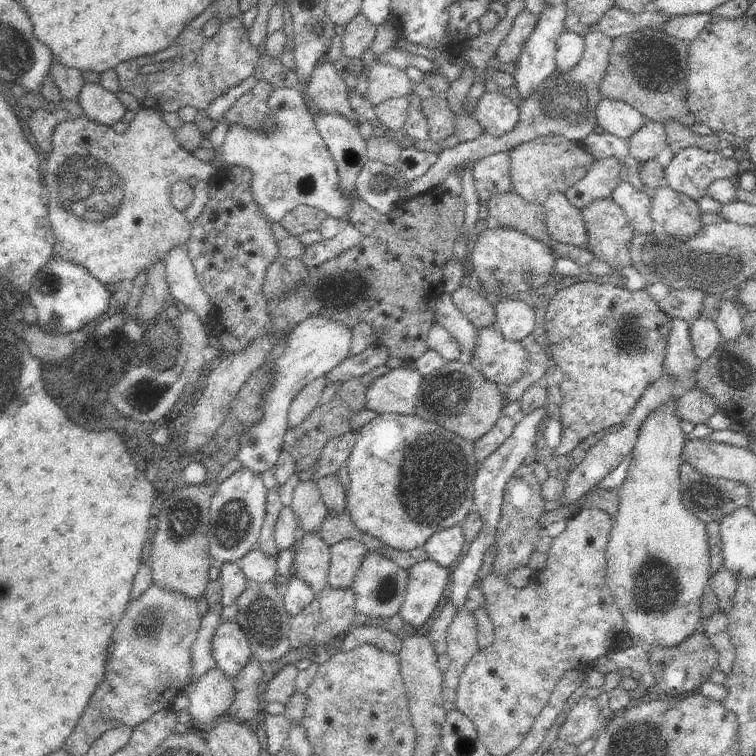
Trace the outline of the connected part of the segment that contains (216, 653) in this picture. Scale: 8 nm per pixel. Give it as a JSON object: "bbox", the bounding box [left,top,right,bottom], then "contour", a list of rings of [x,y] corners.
{"bbox":[212,621,253,678],"contour":[[[222,621],[212,636],[212,656],[217,668],[236,678],[253,659],[250,642],[238,622]]]}

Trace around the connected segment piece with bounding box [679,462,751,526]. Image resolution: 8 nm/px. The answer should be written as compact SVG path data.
M684 462L680 466L679 482L682 503L706 526L710 522L719 524L722 522L722 518L726 518L730 512L734 512L736 508L742 508L742 506L749 506L751 502L750 488L746 484L705 476L689 463Z

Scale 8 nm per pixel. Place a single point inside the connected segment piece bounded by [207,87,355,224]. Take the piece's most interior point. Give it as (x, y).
(290, 167)

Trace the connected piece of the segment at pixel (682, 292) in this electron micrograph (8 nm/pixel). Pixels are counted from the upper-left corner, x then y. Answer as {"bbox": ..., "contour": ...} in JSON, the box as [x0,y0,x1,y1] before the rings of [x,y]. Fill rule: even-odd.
{"bbox":[660,289,705,322],"contour":[[[671,289],[660,304],[661,309],[673,319],[677,317],[694,322],[699,318],[704,298],[705,293],[699,289]]]}

